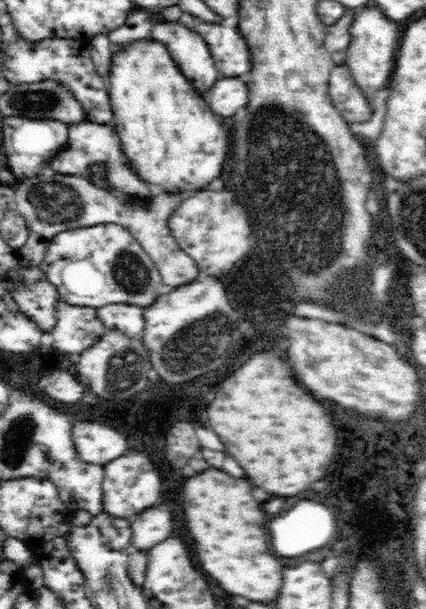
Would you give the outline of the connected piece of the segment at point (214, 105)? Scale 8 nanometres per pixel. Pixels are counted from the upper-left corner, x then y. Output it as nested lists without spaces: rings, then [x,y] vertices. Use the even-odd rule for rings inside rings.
[[[239,77],[224,78],[216,81],[214,88],[210,88],[207,101],[208,108],[216,116],[234,116],[238,108],[246,106],[248,102],[248,88]]]

